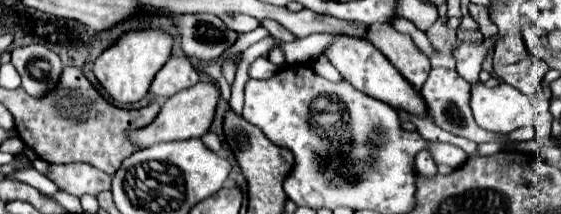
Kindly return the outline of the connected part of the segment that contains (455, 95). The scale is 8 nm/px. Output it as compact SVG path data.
M433 68L433 70L429 72L429 78L427 78L427 82L423 84L421 94L423 94L425 102L427 102L431 120L433 120L439 128L443 128L443 130L447 130L447 132L451 132L451 134L457 134L457 136L465 136L465 138L469 138L469 140L473 140L473 142L477 142L477 144L479 144L479 142L495 142L495 140L497 140L497 142L505 142L505 148L509 148L509 150L539 152L537 140L529 140L529 142L505 140L501 134L491 134L491 132L479 128L479 126L475 124L473 114L471 114L471 108L469 108L469 88L471 88L471 84L469 84L463 76L459 76L455 70L449 70L449 68Z

